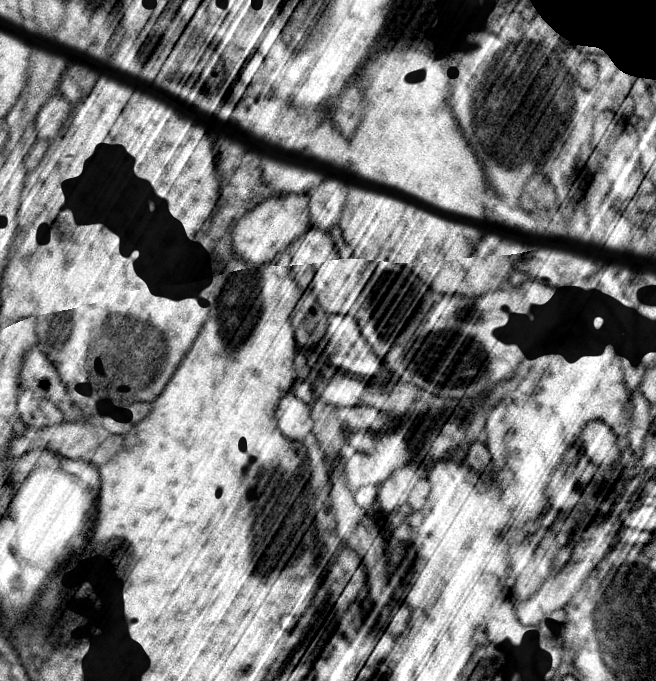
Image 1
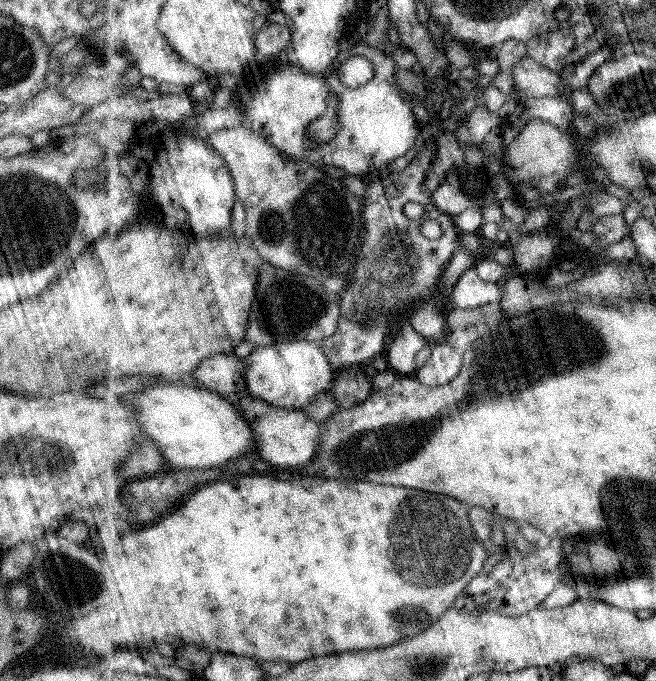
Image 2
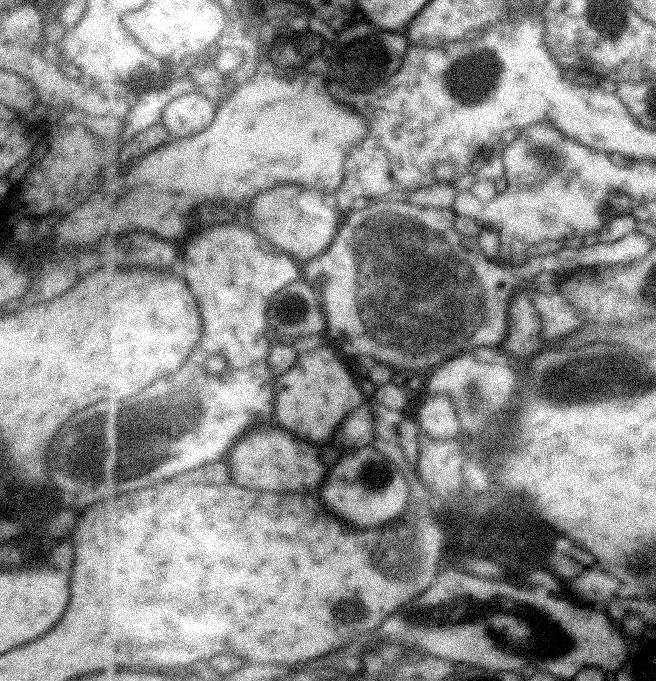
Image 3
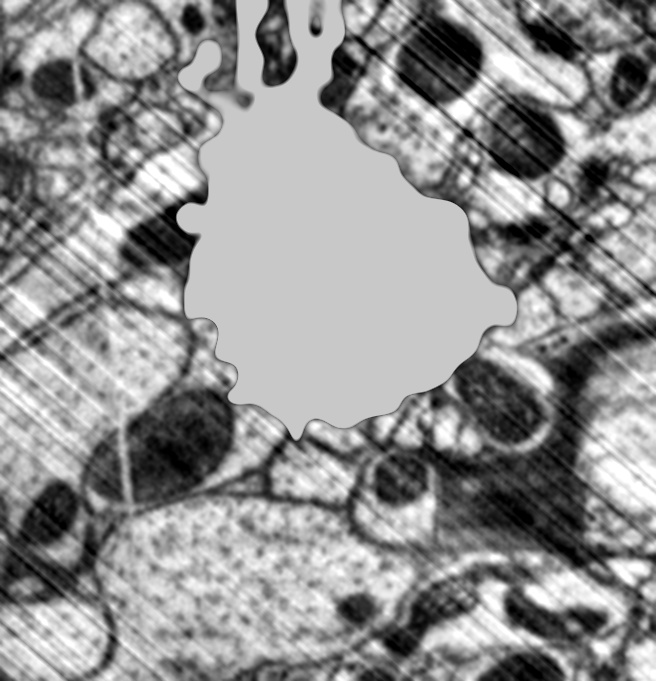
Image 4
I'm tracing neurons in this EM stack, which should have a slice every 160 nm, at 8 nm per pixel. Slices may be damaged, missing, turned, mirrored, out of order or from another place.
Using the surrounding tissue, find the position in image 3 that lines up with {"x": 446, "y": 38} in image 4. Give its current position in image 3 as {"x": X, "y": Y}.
{"x": 482, "y": 54}

